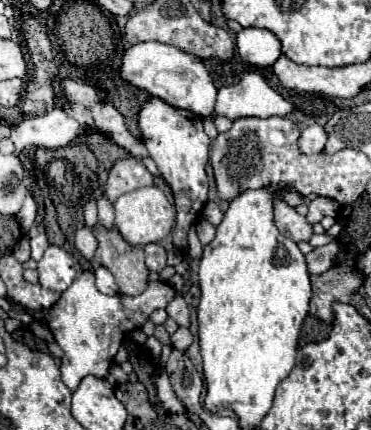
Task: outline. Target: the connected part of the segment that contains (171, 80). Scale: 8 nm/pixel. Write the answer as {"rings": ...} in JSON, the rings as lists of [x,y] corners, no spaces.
{"rings":[[[139,42],[133,44],[123,52],[121,68],[117,70],[119,78],[125,82],[147,90],[151,96],[161,98],[169,106],[189,110],[201,118],[207,118],[213,114],[215,108],[215,94],[217,88],[213,86],[213,80],[209,72],[205,70],[203,62],[191,54],[185,54],[183,50],[175,46],[167,46],[161,42]]]}

